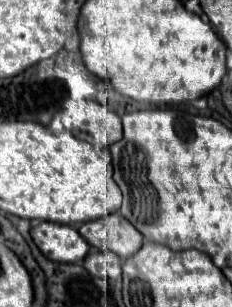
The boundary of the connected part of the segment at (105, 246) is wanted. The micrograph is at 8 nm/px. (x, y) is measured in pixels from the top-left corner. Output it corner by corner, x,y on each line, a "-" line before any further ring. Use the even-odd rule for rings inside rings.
118,212
84,222
78,232
92,248
114,252
120,260
130,258
142,246
142,234

